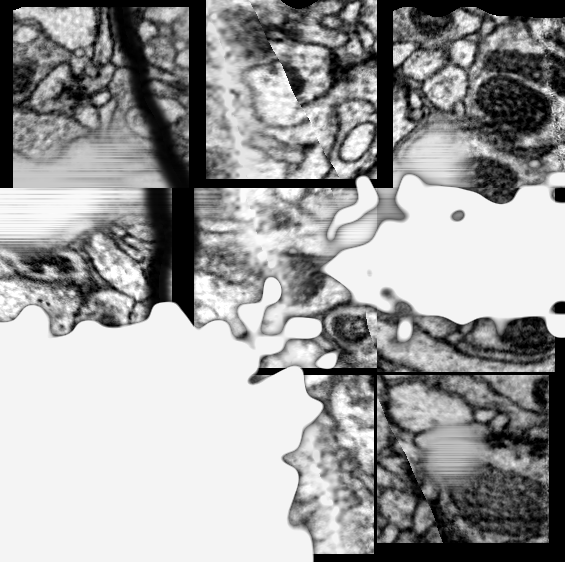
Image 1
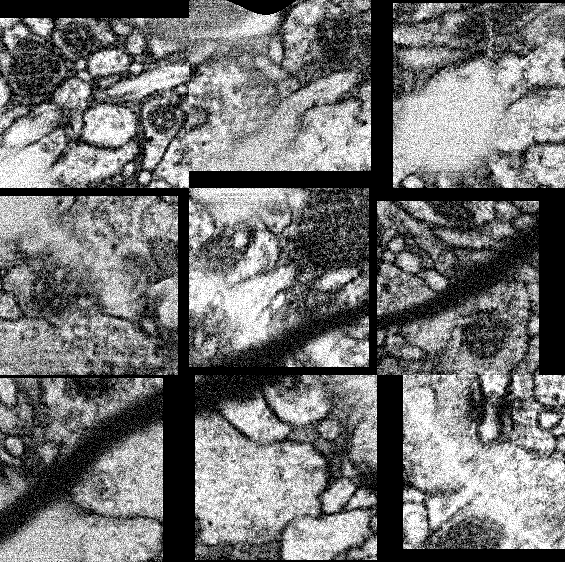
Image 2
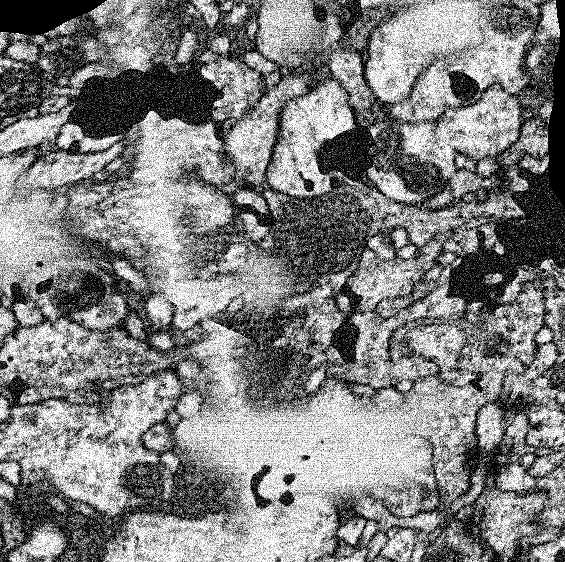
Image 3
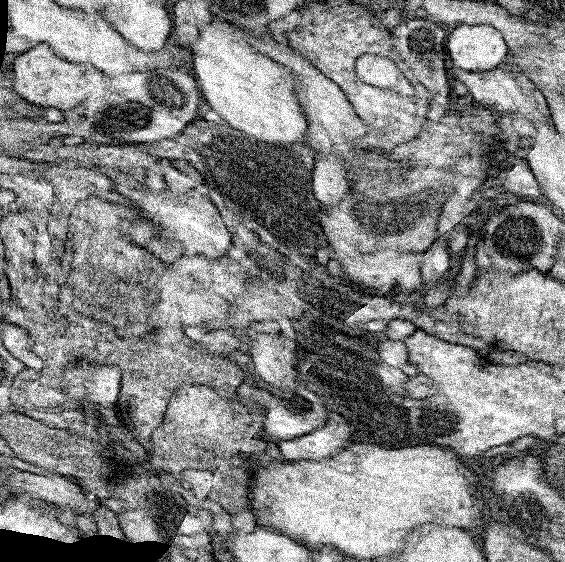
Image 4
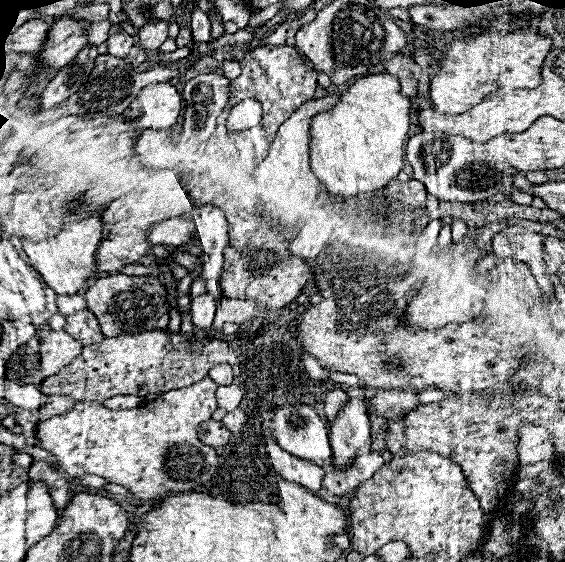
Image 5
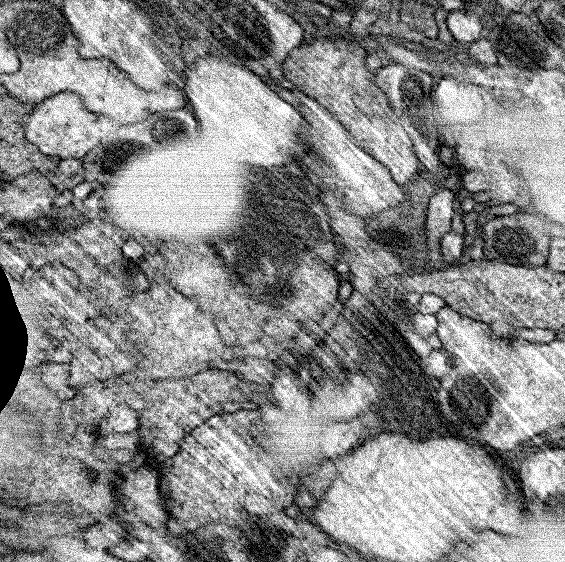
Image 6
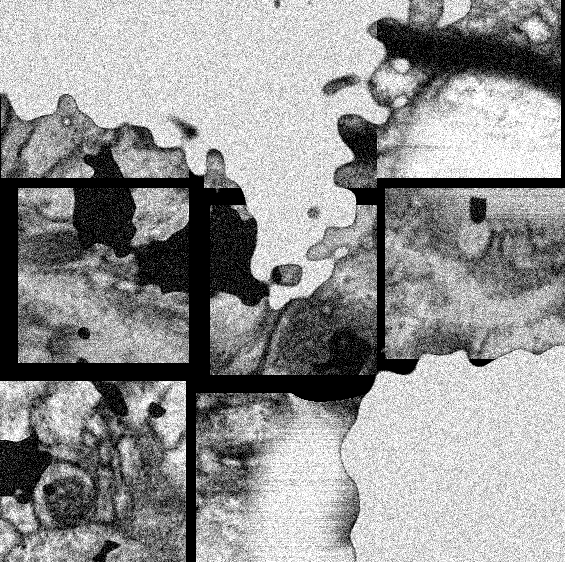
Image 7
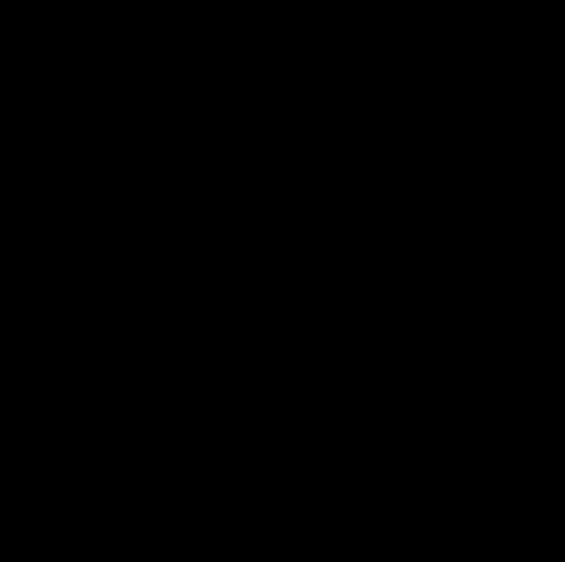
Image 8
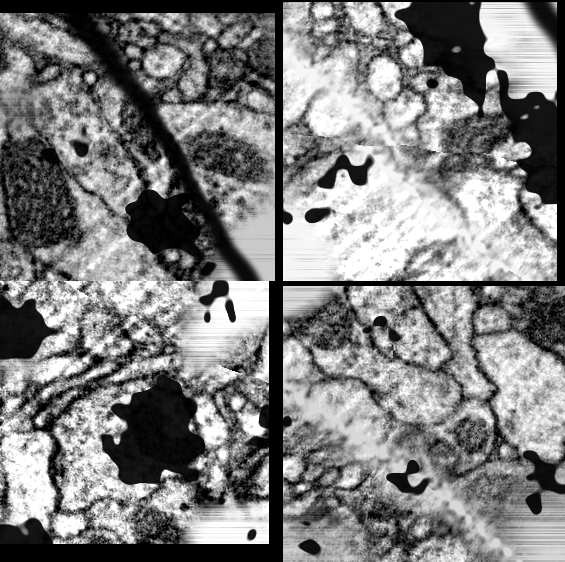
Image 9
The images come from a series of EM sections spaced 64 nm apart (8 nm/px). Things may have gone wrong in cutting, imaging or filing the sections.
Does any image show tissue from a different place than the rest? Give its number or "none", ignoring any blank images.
1

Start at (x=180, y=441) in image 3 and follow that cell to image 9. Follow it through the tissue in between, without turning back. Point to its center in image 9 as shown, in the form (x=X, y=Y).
(x=384, y=78)

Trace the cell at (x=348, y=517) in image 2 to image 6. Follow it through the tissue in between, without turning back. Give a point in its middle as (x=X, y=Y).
(x=333, y=561)

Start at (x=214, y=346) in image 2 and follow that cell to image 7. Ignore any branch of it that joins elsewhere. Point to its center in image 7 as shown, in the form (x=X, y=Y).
(x=538, y=32)

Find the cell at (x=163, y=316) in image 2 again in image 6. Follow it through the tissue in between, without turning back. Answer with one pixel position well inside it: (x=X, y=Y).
(x=451, y=243)

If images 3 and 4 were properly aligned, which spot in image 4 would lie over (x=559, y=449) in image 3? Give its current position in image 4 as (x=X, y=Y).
(x=36, y=408)

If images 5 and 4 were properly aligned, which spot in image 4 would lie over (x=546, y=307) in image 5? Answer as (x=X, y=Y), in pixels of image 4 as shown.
(x=67, y=250)

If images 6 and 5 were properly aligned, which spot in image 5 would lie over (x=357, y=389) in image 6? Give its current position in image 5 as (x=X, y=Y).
(x=280, y=424)

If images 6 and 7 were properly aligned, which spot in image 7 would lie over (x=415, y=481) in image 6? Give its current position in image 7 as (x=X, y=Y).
(x=537, y=103)

